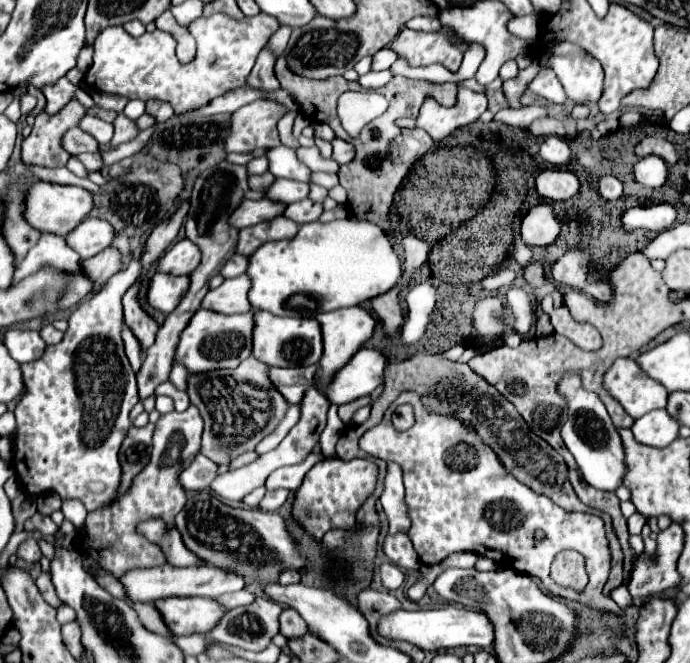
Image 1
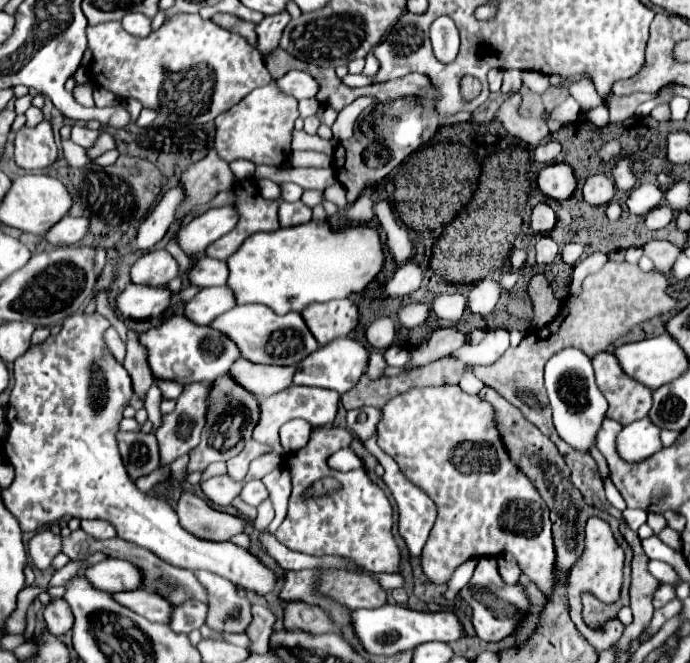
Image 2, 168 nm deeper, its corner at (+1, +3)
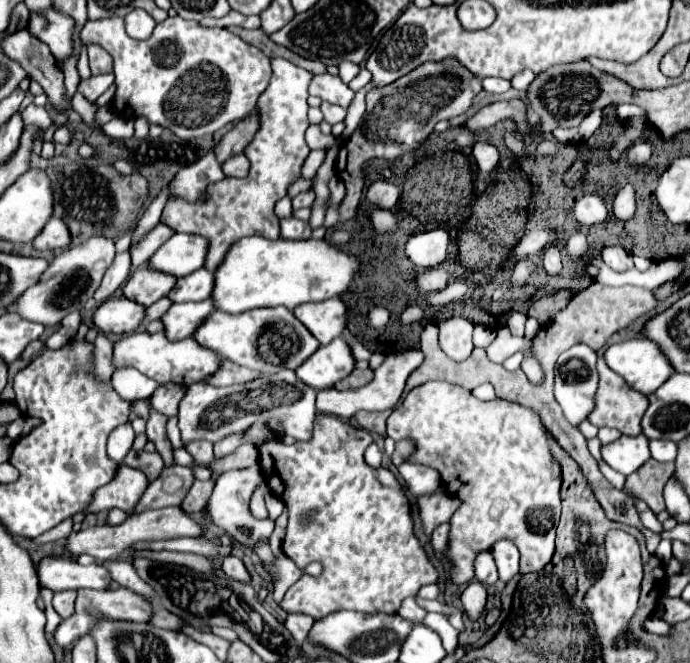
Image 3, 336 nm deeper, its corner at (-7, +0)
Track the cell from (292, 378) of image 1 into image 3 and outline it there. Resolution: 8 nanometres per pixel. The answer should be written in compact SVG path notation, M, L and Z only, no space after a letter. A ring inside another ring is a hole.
M221 361L219 363L219 371L215 371L215 375L211 375L211 379L207 379L211 385L223 387L223 385L233 385L233 383L247 383L255 377L259 377L261 373L251 371L247 367L239 367L231 361Z

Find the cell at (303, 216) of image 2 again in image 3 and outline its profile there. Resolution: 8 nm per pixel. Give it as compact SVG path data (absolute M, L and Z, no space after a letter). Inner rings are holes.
M295 217L281 221L281 239L309 239L309 237L311 237L309 223L299 221Z

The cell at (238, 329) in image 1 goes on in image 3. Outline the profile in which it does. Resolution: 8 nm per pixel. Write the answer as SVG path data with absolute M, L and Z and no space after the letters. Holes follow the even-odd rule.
M135 331L131 335L125 335L121 341L115 343L113 347L113 367L121 369L121 367L135 367L139 369L143 375L155 379L157 383L177 383L177 385L191 385L197 381L203 381L205 377L209 377L211 373L217 371L219 365L219 357L211 351L201 347L195 339L187 337L183 341L167 341L165 333L155 333L155 335L147 335L145 331Z

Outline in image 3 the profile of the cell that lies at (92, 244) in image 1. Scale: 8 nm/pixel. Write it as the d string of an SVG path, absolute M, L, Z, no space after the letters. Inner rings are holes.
M51 217L49 223L43 227L43 231L33 239L33 247L39 251L53 251L67 247L69 241L71 241L71 233L67 225L61 219Z

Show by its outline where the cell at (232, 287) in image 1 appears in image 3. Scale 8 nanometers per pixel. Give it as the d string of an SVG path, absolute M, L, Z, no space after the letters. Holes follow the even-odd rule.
M205 299L201 303L171 305L167 309L167 313L161 317L163 331L167 333L167 339L179 341L179 339L191 337L193 331L199 327L199 323L203 323L211 311L215 311L211 299Z

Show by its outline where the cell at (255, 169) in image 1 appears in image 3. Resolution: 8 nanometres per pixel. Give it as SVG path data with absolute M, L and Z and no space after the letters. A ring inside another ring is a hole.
M243 153L227 159L227 163L221 165L225 177L247 177L249 175L249 167L251 167L251 163Z

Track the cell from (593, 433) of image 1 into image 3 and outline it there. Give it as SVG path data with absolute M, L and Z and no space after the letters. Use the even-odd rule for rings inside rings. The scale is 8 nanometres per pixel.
M577 343L571 349L567 349L565 353L561 353L561 357L557 359L557 367L555 367L555 397L559 401L559 405L563 407L563 413L567 415L567 421L577 427L583 419L587 419L587 415L593 411L595 407L595 391L597 391L597 353L583 345Z

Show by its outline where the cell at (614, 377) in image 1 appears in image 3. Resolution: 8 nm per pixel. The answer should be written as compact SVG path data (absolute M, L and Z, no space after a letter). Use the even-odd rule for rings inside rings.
M599 357L597 361L597 371L599 371L599 389L595 395L595 411L591 411L591 415L587 417L593 425L597 427L613 427L617 431L621 431L623 435L639 435L641 433L641 417L647 409L647 397L635 389L631 389L623 377L619 377L615 371L611 371L605 361Z

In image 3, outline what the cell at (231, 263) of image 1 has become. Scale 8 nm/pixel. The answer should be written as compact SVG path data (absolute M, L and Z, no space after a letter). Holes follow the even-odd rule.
M197 269L195 273L177 279L175 287L167 293L173 303L187 303L187 301L203 301L209 299L213 291L213 273L207 269Z

